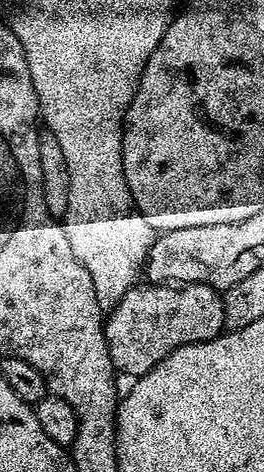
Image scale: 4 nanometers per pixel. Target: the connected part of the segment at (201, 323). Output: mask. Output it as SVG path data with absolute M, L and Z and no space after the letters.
M138 282L123 294L120 302L111 309L104 321L105 341L107 350L111 354L111 362L118 373L126 372L129 378L136 378L147 374L167 358L179 346L187 346L195 342L213 340L226 331L225 315L223 314L222 293L209 284L183 284L174 286L168 284L151 284Z

